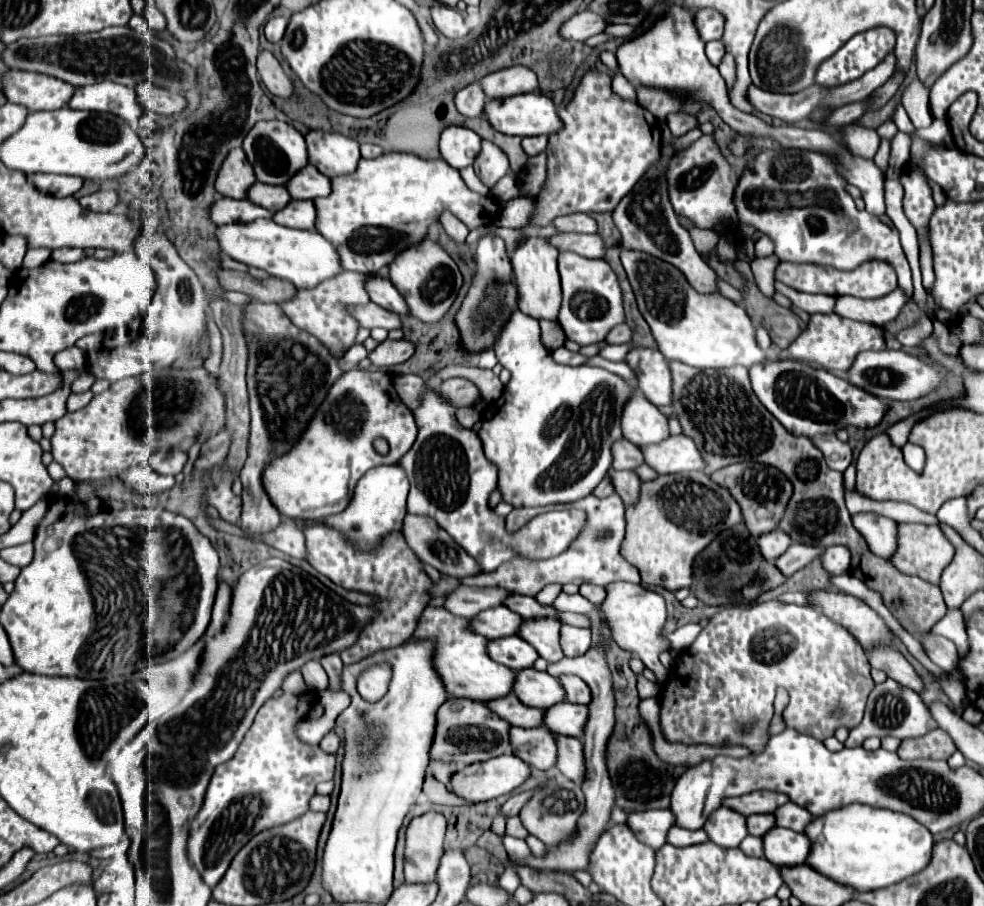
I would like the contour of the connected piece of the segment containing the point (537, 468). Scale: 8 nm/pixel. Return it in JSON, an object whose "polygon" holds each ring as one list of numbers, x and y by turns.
{"polygon":[[514,310,500,336,494,342,498,362,510,370,512,378,504,386,504,394,482,410,482,428,478,432,486,458,498,468,498,490,502,502,514,508,548,506,576,502,588,496,612,466,610,446,622,436,622,406,634,392,620,376,590,366,560,366,540,342,538,320]]}

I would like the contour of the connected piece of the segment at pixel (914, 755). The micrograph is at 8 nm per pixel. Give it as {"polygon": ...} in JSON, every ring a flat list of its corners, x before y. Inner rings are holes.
{"polygon":[[932,730,922,738,902,740,896,754,902,760,948,760,956,752,956,744,944,730]]}

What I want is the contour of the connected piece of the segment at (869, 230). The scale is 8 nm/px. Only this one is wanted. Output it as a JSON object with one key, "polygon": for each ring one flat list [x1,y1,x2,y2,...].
{"polygon":[[762,150,752,156,734,190,734,206,740,222,764,232,774,242,774,254,780,260,824,264,838,270,852,270,876,258,890,262,898,272,900,290,912,298,912,274,900,246,898,230,854,206,852,196,846,192,848,182,838,168,840,162,814,150]]}

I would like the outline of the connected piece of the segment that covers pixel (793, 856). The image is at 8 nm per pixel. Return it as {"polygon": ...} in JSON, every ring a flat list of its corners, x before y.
{"polygon":[[770,828,762,836,764,858,776,866,796,866,804,864,810,852,810,842,804,834,786,828]]}

